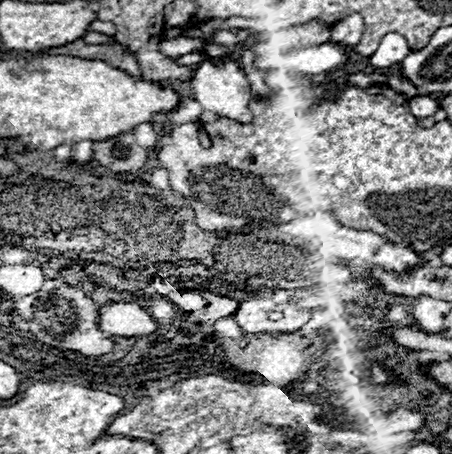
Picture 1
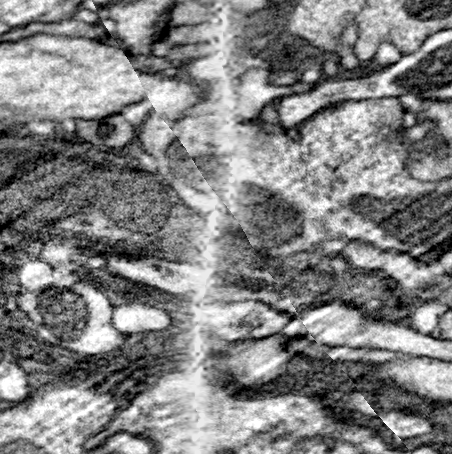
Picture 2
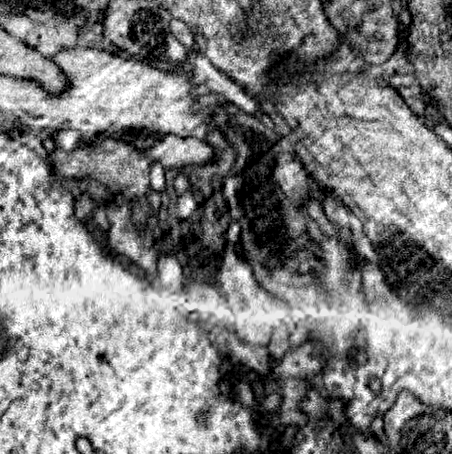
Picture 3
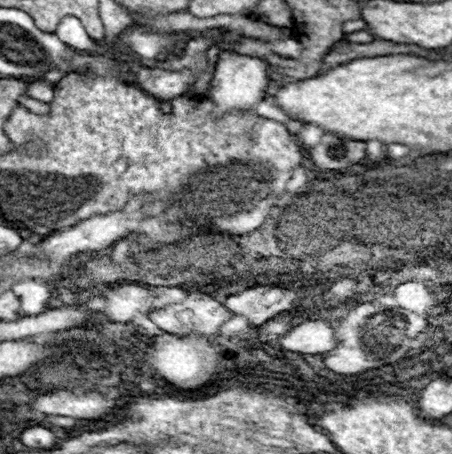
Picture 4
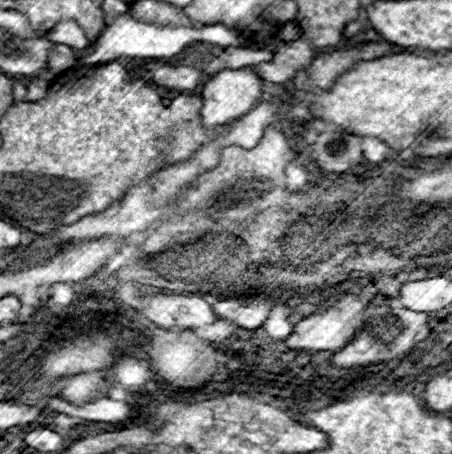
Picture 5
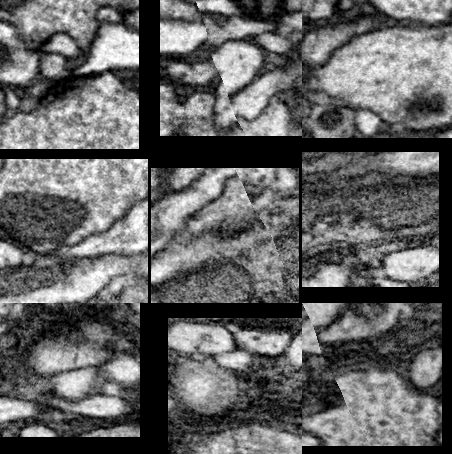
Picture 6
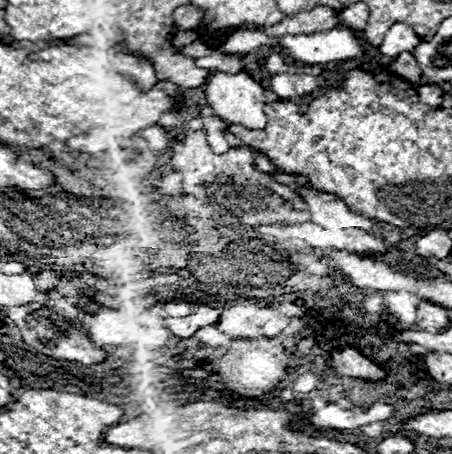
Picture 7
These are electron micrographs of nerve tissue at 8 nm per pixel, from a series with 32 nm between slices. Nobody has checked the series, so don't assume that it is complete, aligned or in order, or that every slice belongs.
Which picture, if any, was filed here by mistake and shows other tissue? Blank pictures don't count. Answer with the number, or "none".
3

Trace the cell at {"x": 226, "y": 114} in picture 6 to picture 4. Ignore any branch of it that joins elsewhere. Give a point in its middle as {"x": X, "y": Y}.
{"x": 240, "y": 82}

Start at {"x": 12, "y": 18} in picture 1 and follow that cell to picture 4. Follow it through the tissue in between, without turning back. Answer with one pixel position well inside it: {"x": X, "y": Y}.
{"x": 436, "y": 26}

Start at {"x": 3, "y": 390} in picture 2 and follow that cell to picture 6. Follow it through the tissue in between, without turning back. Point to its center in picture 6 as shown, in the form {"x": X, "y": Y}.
{"x": 427, "y": 368}

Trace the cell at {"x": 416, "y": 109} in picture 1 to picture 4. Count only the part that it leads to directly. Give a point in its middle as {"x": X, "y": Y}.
{"x": 41, "y": 91}

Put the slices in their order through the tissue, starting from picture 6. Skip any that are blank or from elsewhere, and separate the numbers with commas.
6, 5, 7, 1, 4, 2

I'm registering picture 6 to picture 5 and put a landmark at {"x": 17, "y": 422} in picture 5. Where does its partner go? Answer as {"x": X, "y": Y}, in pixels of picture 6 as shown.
{"x": 11, "y": 418}

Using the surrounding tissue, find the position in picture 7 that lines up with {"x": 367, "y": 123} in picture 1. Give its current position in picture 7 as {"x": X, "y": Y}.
{"x": 374, "y": 112}

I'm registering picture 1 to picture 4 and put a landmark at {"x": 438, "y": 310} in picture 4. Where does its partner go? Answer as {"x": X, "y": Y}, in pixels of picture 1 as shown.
{"x": 2, "y": 293}

